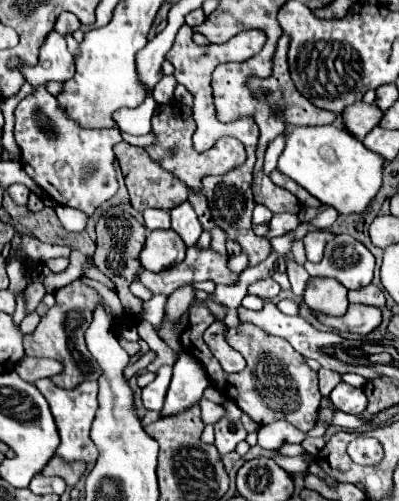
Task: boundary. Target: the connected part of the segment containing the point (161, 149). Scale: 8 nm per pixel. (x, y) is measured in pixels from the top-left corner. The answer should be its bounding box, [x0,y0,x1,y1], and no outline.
[147,101,247,191]

